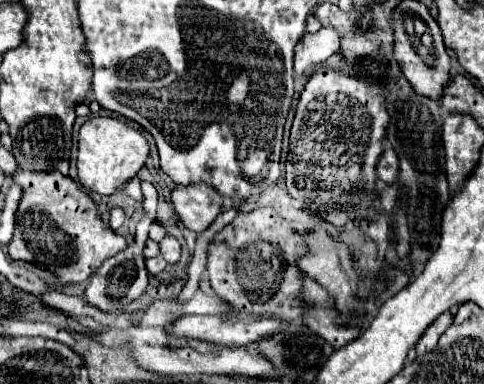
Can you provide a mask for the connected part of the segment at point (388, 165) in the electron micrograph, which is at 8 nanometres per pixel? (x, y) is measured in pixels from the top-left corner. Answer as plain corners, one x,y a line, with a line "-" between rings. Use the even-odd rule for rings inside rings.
383,149
379,163
377,163
377,175
387,183
393,185
397,181
397,171
399,171
399,161
393,149

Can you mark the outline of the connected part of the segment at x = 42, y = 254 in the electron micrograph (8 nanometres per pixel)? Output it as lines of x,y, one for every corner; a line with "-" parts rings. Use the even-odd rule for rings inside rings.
17,167
15,183
21,187
21,201
15,213
15,235
9,243
9,257
51,265
61,285
83,283
107,259
127,247
125,237
103,225
93,199
59,171
29,171

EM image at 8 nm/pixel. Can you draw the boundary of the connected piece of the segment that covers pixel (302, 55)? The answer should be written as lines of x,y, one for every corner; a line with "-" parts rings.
317,31
317,33
307,33
295,47
295,63
299,69
299,77
311,75
315,65
321,65
339,45
337,33
335,31

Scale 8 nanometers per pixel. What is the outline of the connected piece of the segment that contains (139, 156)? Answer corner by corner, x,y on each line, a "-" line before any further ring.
91,117
83,123
79,131
79,155
77,155
77,173
83,187
101,193
113,195
123,187
137,171
143,167
149,155
147,139
133,127
121,123
113,117

